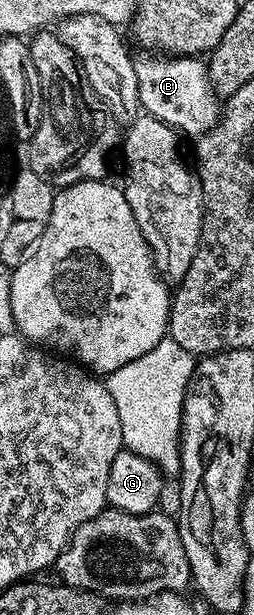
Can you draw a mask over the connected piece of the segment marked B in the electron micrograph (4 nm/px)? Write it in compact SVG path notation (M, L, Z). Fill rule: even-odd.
M140 55L132 62L138 75L140 109L154 119L162 119L177 134L198 139L220 120L222 101L208 74L208 66L199 56Z

